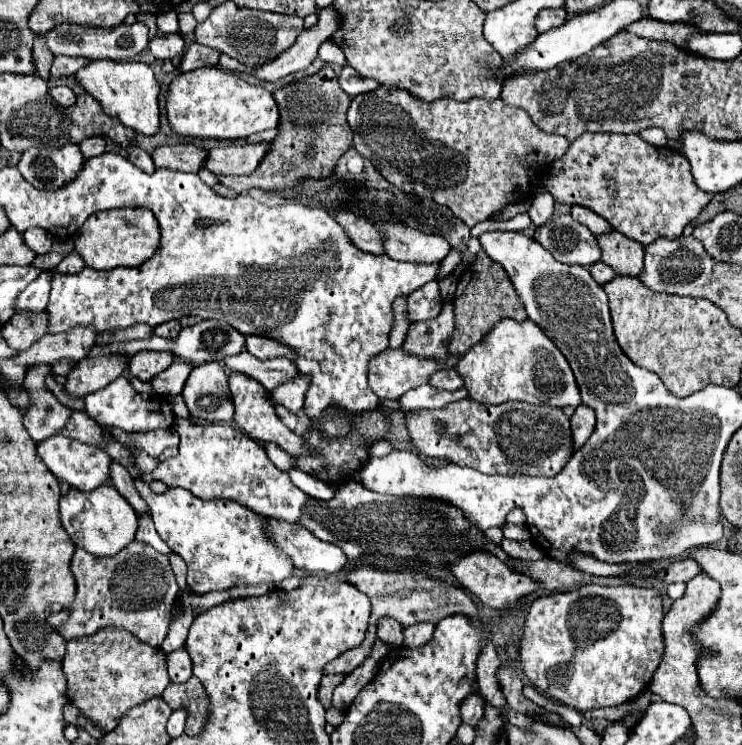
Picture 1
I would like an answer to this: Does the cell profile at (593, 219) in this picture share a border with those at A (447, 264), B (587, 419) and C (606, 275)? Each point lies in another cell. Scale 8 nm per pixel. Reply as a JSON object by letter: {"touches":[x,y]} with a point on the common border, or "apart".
{"A":"apart","B":"apart","C":"apart"}

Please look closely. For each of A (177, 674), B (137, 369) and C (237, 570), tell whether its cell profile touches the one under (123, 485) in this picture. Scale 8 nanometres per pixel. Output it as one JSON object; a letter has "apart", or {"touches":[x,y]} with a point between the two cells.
{"A":"apart","B":"apart","C":{"touches":[141,496]}}

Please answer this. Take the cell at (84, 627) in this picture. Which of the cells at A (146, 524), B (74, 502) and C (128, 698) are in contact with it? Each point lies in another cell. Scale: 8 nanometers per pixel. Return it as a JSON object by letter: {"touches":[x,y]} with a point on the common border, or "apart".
{"A":{"touches":[151,546]},"B":{"touches":[104,555]},"C":{"touches":[118,628]}}

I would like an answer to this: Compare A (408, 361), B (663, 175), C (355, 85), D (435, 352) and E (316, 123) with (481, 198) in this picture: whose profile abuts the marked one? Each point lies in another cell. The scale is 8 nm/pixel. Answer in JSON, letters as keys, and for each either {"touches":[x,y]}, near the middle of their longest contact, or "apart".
{"A":"apart","B":{"touches":[555,160]},"C":{"touches":[367,92]},"D":"apart","E":{"touches":[348,122]}}

